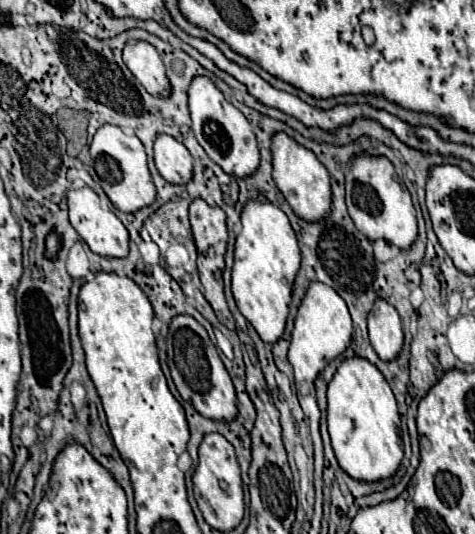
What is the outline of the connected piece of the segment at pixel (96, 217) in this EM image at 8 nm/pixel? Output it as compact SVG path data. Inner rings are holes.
M86 185L80 189L68 189L66 193L68 199L68 213L70 213L70 223L78 231L78 235L86 241L86 245L106 257L126 257L128 255L128 231L122 225L122 221L110 211L102 209L100 197Z

